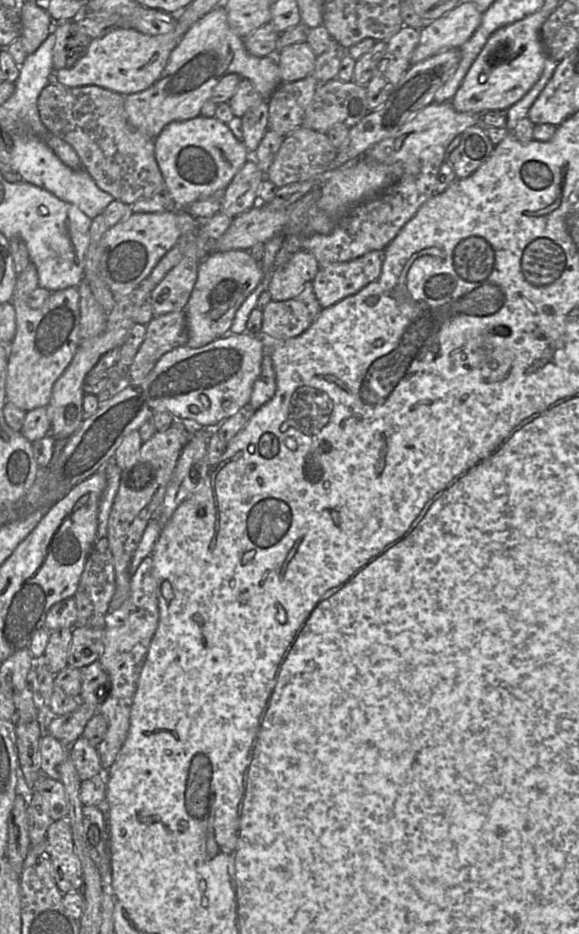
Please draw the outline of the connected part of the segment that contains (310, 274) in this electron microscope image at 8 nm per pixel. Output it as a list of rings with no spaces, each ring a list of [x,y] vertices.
[[[299,250],[286,264],[273,269],[267,290],[275,301],[293,299],[307,282],[313,281],[319,269],[320,265],[312,253]]]

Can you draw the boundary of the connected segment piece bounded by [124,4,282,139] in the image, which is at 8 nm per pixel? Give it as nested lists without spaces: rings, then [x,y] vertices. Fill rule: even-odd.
[[[220,4],[190,27],[172,50],[159,79],[152,86],[124,96],[128,121],[141,133],[155,139],[170,122],[199,116],[215,85],[223,76],[231,73],[248,79],[263,100],[268,100],[282,83],[276,56],[250,54],[243,38],[230,29],[226,11]]]

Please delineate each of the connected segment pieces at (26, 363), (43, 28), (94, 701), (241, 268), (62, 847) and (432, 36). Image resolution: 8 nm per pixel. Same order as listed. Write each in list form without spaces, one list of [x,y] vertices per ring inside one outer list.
[[[29,262],[27,267],[17,275],[16,285],[13,292],[13,297],[11,299],[11,303],[16,311],[16,333],[12,340],[12,342],[7,346],[8,347],[8,369],[6,376],[6,399],[7,401],[13,403],[18,408],[24,410],[25,412],[29,412],[38,407],[47,407],[50,398],[52,395],[52,389],[56,381],[60,378],[60,376],[64,373],[67,367],[70,365],[71,361],[74,358],[74,355],[77,351],[77,348],[82,341],[80,339],[79,330],[80,330],[80,294],[78,291],[78,287],[68,287],[66,289],[58,290],[51,292],[50,296],[46,299],[43,305],[40,308],[33,309],[28,305],[29,295],[32,293],[35,288],[38,287],[38,274],[36,266]]]
[[[20,2],[20,39],[27,55],[32,54],[53,30],[51,16],[33,2]]]
[[[99,660],[80,668],[82,685],[78,697],[86,705],[99,706],[107,698],[111,681],[109,674]]]
[[[247,250],[215,251],[201,260],[198,276],[184,310],[187,346],[199,348],[230,333],[235,314],[264,278],[264,271]]]
[[[68,816],[50,824],[46,833],[46,842],[52,875],[58,889],[63,894],[81,891],[81,865],[74,850]]]
[[[460,2],[454,9],[420,29],[420,40],[414,49],[411,66],[443,50],[462,46],[481,24],[482,13],[469,2]]]

